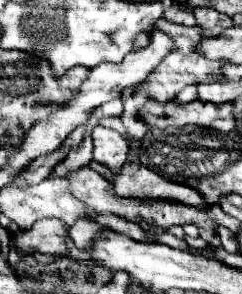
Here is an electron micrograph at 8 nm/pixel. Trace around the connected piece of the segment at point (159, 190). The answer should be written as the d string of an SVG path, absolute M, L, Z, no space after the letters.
M91 161L89 167L95 169L99 175L107 177L107 181L113 183L117 195L139 197L139 199L171 197L171 199L179 199L183 205L189 205L189 207L199 207L199 209L207 207L201 195L193 187L163 179L161 175L157 175L155 171L147 169L141 163L125 161L119 173L111 173L107 171L107 167L103 167L103 163L95 163L95 161Z

